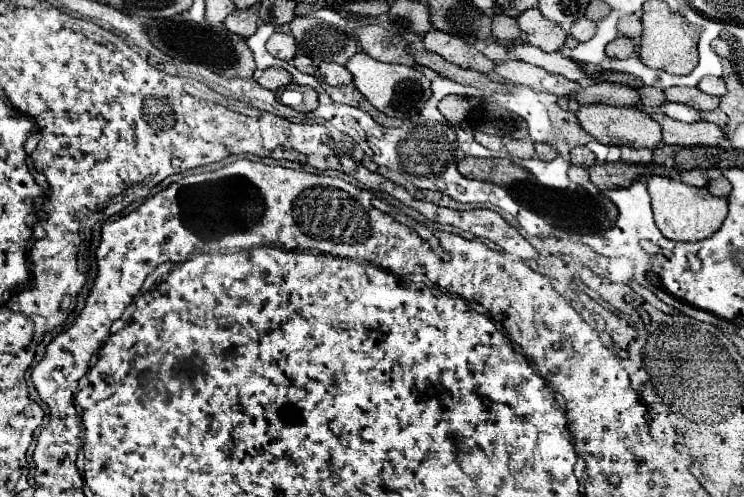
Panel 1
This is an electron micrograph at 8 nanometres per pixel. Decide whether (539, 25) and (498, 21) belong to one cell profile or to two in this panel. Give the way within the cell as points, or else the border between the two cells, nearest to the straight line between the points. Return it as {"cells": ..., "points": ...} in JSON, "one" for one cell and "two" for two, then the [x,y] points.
{"cells":"two","points":[[517,19],[517,24],[519,25],[520,31],[523,33],[524,36],[523,42]]}

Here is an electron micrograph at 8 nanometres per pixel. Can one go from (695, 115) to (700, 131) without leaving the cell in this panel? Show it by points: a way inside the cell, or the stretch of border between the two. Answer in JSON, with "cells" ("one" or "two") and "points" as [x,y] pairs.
{"cells":"two","points":[[656,110],[681,122],[693,123],[702,121]]}

